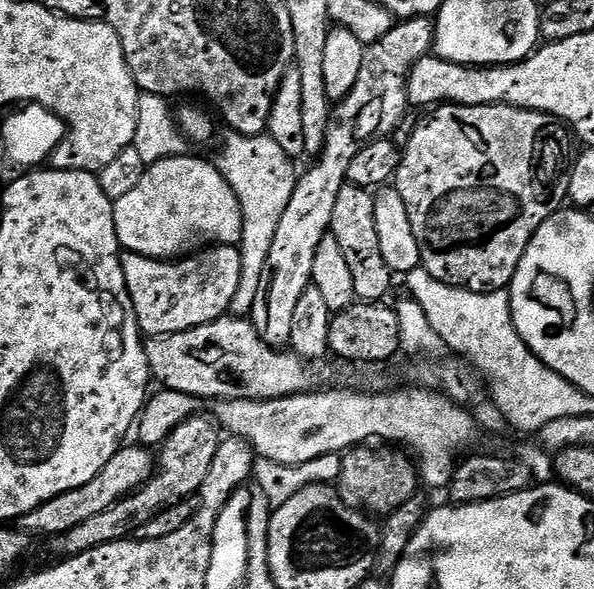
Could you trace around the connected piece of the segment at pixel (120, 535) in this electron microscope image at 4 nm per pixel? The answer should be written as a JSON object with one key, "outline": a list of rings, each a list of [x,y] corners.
{"outline":[[[194,415],[188,421],[184,421],[163,442],[159,449],[161,457],[159,453],[153,478],[142,489],[136,489],[130,497],[125,497],[119,503],[107,507],[107,511],[79,523],[79,527],[71,527],[71,531],[52,538],[51,545],[57,559],[78,557],[107,543],[130,540],[133,533],[139,531],[139,527],[147,527],[147,523],[151,523],[151,519],[158,517],[164,509],[170,509],[172,505],[178,505],[181,501],[192,498],[204,486],[207,471],[211,471],[211,463],[223,440],[222,430],[210,418],[209,422],[207,418],[201,416]]]}

